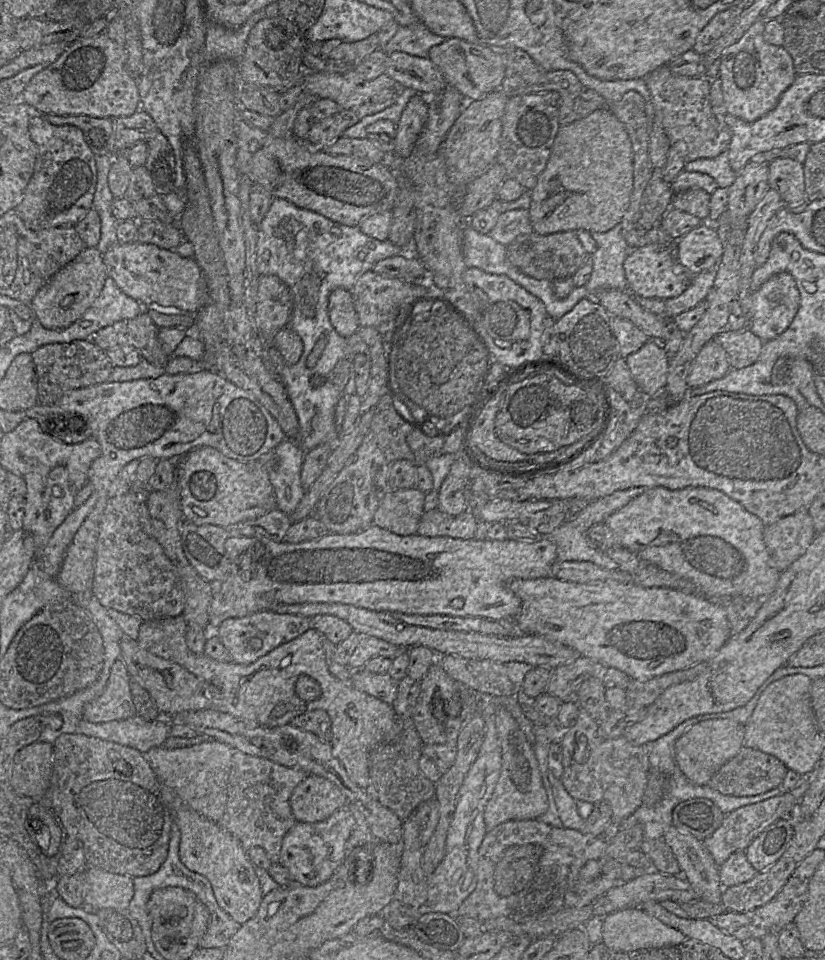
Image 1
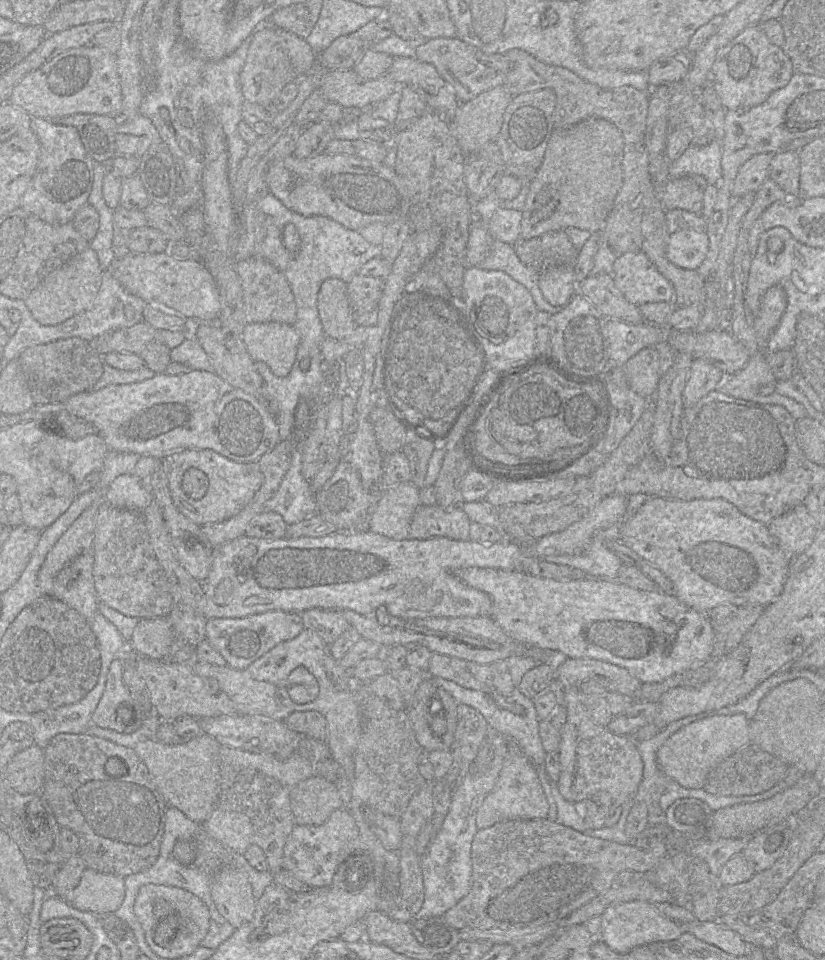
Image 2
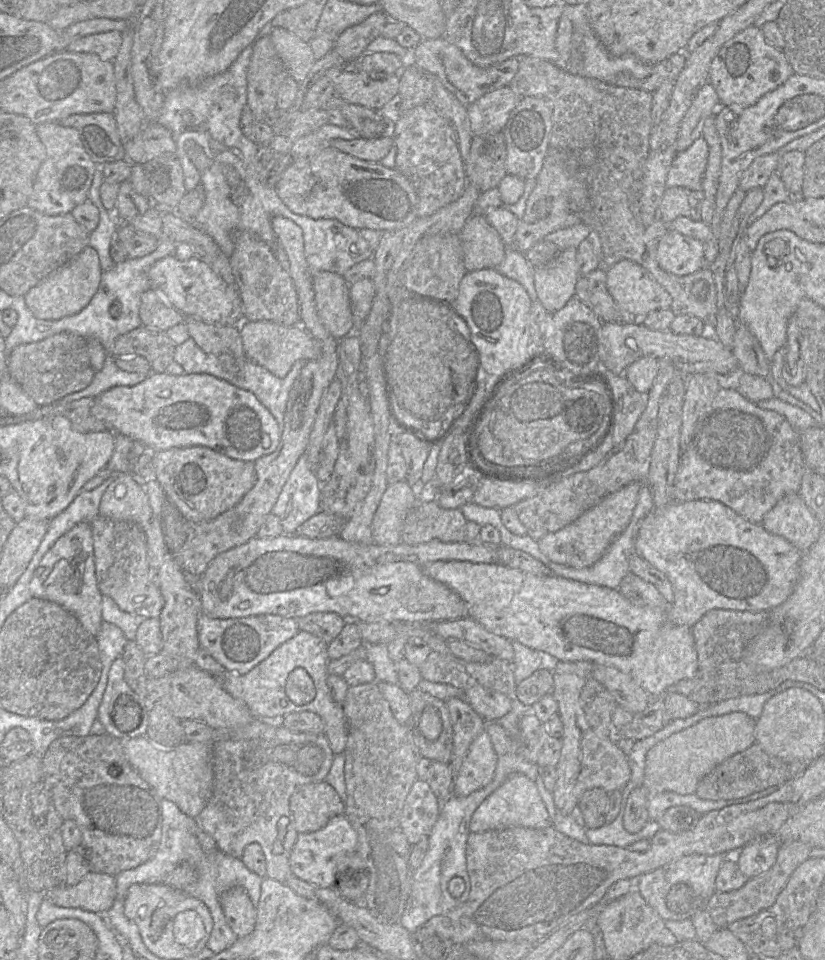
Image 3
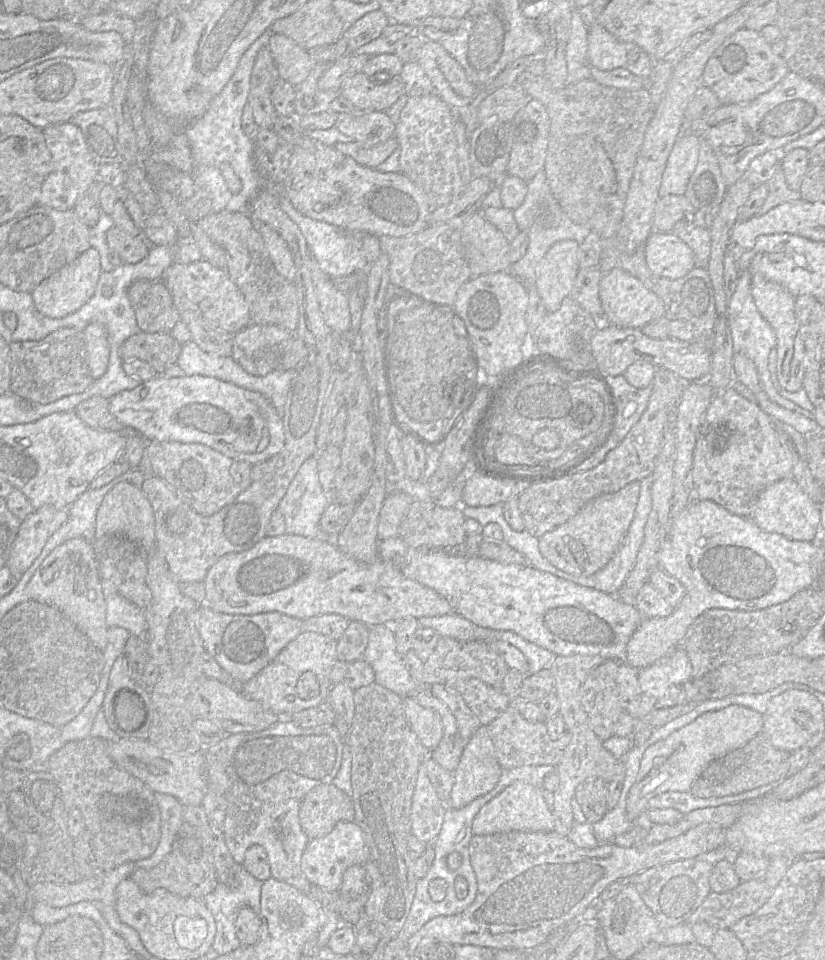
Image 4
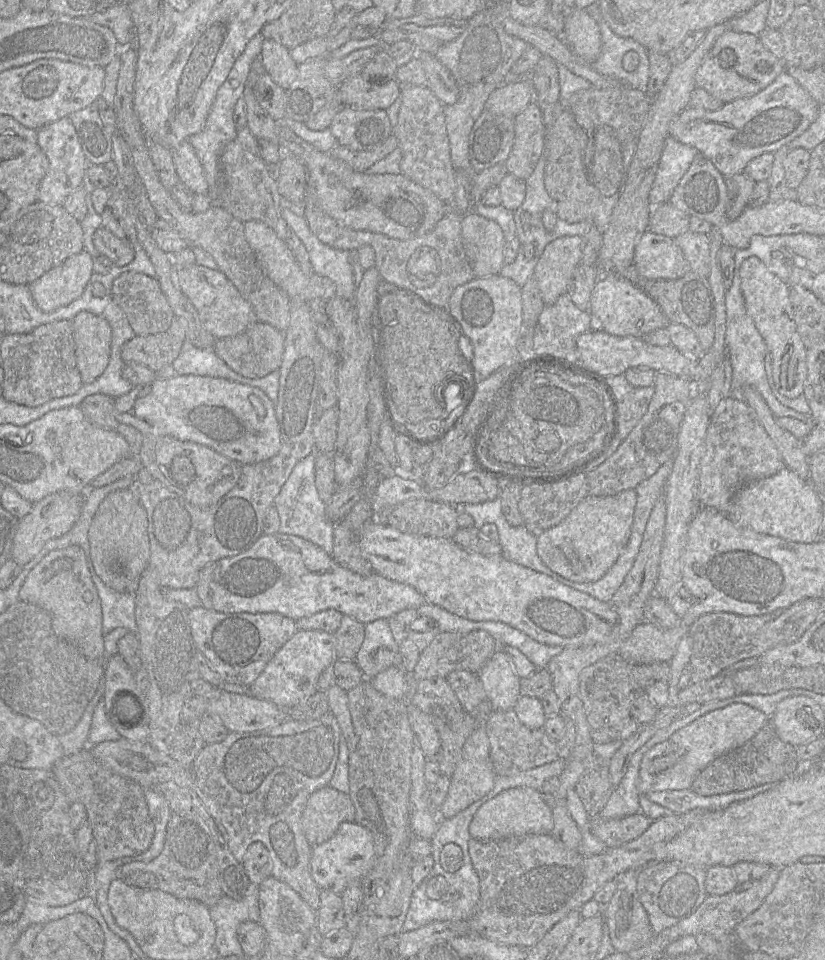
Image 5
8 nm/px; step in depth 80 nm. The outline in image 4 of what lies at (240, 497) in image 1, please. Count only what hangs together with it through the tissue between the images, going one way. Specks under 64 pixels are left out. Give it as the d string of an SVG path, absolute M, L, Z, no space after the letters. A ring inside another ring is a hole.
M147 441L145 452L151 461L153 475L163 480L183 502L203 516L217 513L234 501L251 483L252 465L250 463L227 457L203 444Z

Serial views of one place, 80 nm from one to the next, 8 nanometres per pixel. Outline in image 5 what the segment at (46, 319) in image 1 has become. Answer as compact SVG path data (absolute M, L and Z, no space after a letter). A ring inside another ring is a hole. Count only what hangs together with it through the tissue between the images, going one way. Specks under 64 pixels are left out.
M82 250L29 285L33 301L43 312L67 306L83 294L92 273L93 258Z

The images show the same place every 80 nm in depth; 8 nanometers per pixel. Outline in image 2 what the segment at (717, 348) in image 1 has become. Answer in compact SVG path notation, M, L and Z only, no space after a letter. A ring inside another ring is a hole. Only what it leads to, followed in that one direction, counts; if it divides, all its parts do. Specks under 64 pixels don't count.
M703 358L694 359L684 390L685 407L697 403L705 395L716 390L724 375L724 372L711 361Z

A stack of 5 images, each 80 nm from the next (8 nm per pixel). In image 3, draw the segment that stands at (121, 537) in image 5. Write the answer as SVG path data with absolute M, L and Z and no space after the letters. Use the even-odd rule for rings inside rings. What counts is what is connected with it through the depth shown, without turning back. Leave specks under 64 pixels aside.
M129 473L115 474L116 478L101 499L99 515L115 521L133 522L145 530L153 512L144 487Z

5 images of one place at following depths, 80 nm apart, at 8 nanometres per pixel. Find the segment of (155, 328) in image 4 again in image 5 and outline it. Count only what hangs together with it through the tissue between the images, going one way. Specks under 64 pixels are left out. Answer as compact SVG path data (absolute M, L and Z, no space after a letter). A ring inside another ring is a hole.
M130 271L119 275L113 282L111 297L124 312L135 335L167 332L175 317L158 280L143 273Z

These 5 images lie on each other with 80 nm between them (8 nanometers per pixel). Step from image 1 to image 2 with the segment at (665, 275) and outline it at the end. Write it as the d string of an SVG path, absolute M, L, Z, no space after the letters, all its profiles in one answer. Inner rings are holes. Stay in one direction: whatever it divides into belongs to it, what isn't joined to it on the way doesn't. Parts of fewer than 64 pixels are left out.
M628 252L613 265L612 278L626 300L636 306L674 301L672 284L643 252Z

